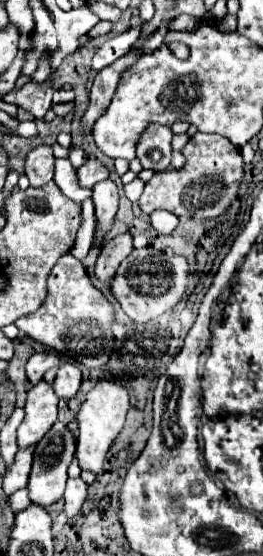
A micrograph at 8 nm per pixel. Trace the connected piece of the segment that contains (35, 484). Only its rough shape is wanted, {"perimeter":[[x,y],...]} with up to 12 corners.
{"perimeter":[[56,421],[34,449],[32,503],[64,495],[74,433]]}

